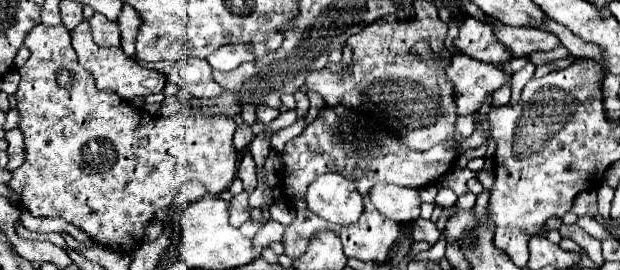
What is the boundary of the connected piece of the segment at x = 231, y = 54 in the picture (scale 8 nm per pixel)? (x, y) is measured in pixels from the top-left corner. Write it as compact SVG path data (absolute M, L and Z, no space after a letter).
M222 46L216 52L212 52L206 60L214 70L230 72L230 70L238 68L242 62L252 62L254 56L244 46Z

